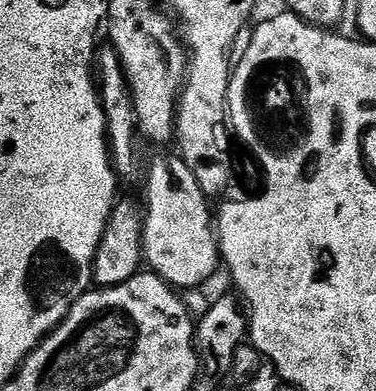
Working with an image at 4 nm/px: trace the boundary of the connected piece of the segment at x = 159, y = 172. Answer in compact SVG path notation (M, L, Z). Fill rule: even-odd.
M173 154L158 159L150 167L150 188L144 202L142 258L145 266L175 289L202 287L220 271L216 223L207 195L202 192L192 169Z

